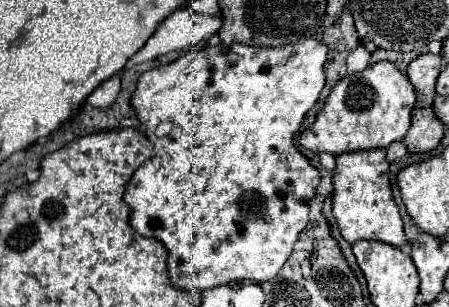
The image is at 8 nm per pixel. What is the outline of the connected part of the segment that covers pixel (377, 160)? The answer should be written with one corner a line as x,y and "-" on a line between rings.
366,149
356,153
352,151
352,153
342,153
336,157
332,211
338,223
340,235
348,243
356,243
360,239
376,239
376,241
394,245
398,249
408,243
398,205
394,203
394,197
392,197
390,163
386,161
386,149

